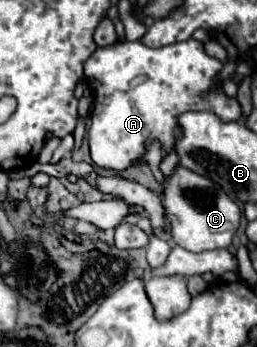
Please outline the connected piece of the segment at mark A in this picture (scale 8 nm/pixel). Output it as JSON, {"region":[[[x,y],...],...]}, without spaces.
{"region":[[[187,39],[181,43],[151,49],[141,41],[117,41],[107,47],[97,47],[83,63],[83,75],[95,93],[89,147],[97,167],[121,171],[135,163],[145,147],[159,139],[167,157],[161,161],[163,175],[179,165],[175,141],[179,137],[177,117],[185,111],[213,111],[223,121],[239,121],[241,105],[229,99],[221,89],[213,89],[211,81],[221,71],[223,63],[203,51],[203,43]]]}

